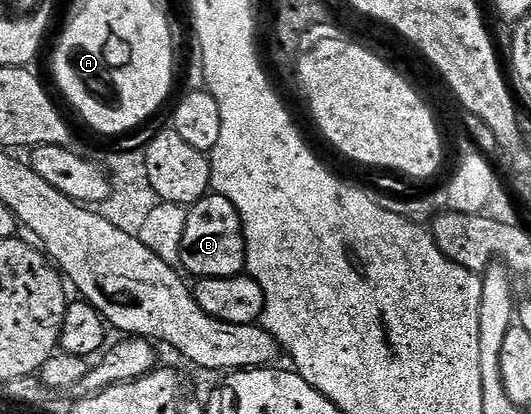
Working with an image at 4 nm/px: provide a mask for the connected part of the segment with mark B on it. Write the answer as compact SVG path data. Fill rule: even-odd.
M211 192L189 207L186 214L187 224L180 241L179 260L181 269L191 279L231 278L246 270L246 237L240 212L236 212L232 200Z

